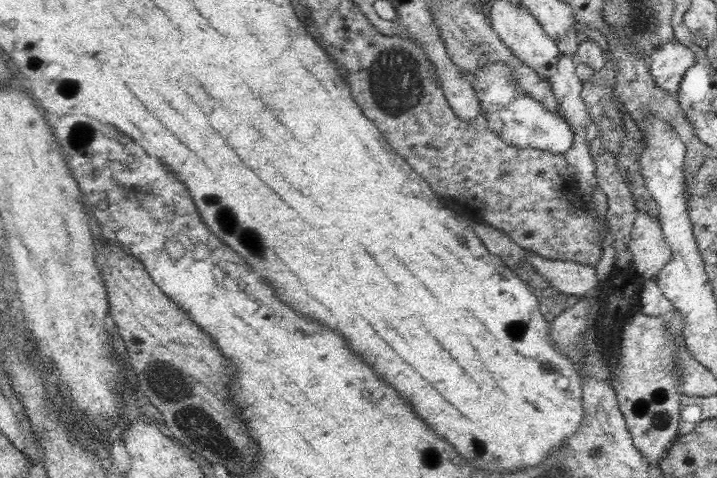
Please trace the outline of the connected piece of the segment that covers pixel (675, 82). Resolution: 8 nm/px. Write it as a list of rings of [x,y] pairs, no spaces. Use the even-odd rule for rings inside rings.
[[[674,40],[657,48],[649,63],[652,78],[658,88],[676,95],[680,90],[679,86],[684,74],[695,63],[694,53],[678,40]]]

